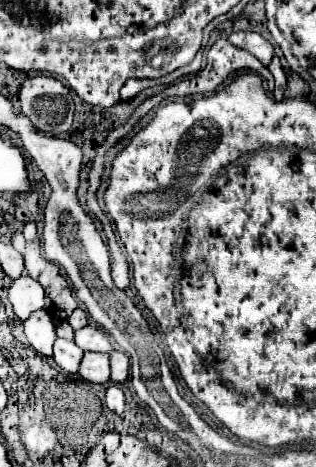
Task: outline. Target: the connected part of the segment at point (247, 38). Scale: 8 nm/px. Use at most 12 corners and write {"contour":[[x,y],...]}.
{"contour":[[236,31],[228,41],[268,65],[274,47],[260,33]]}

